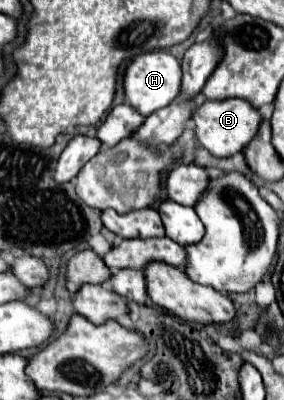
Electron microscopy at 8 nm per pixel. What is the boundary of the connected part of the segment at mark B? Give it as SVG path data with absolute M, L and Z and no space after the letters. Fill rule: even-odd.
M226 98L226 100L204 100L192 114L192 120L196 124L196 140L200 146L204 146L210 154L226 158L240 152L258 132L260 126L260 112L250 106L246 100L240 98Z

